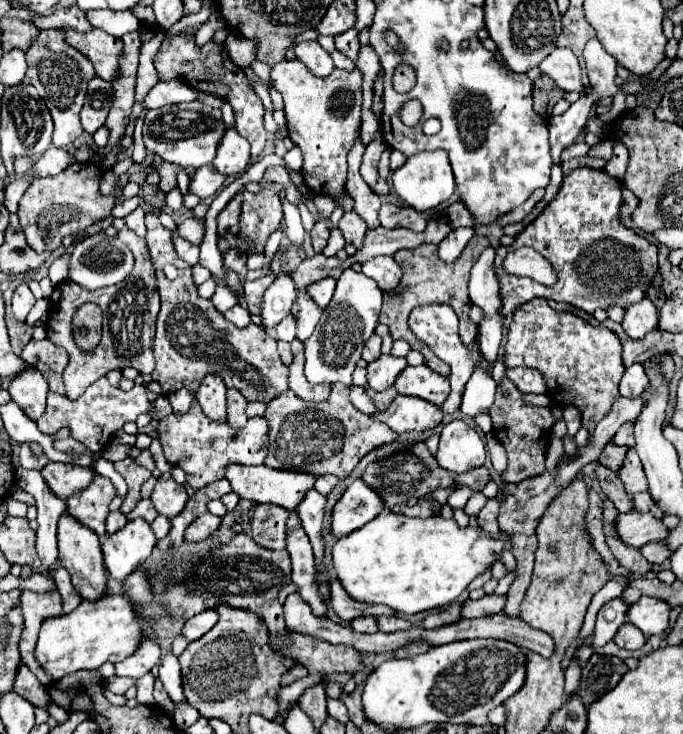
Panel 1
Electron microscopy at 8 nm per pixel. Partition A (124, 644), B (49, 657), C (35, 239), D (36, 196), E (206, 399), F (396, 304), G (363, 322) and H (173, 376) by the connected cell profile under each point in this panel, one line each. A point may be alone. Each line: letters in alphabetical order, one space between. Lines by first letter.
A B
C D
E
F
G
H

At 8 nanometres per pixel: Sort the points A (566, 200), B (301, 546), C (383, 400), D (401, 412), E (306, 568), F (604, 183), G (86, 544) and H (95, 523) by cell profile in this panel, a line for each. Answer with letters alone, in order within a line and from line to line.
A F
B E
C
D
G
H

